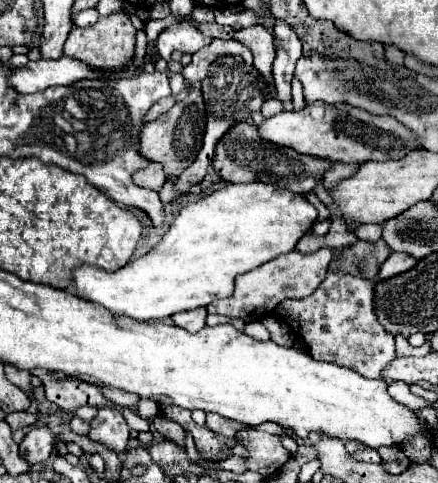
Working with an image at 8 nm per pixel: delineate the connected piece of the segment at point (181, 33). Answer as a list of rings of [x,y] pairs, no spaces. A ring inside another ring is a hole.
[[[179,21],[169,25],[167,29],[163,29],[157,37],[157,53],[169,61],[173,51],[183,51],[183,53],[195,53],[201,47],[211,43],[211,38],[205,37],[197,25],[193,25],[191,21]]]

